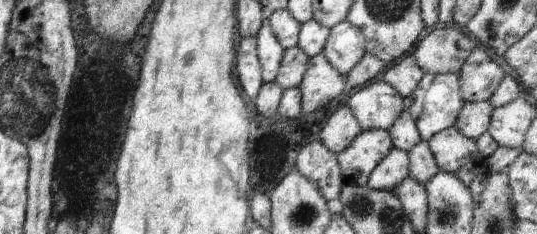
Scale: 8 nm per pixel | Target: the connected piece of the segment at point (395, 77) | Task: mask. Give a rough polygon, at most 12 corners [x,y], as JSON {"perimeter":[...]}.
{"perimeter":[[409,56],[388,65],[382,80],[402,98],[413,93],[424,75]]}

